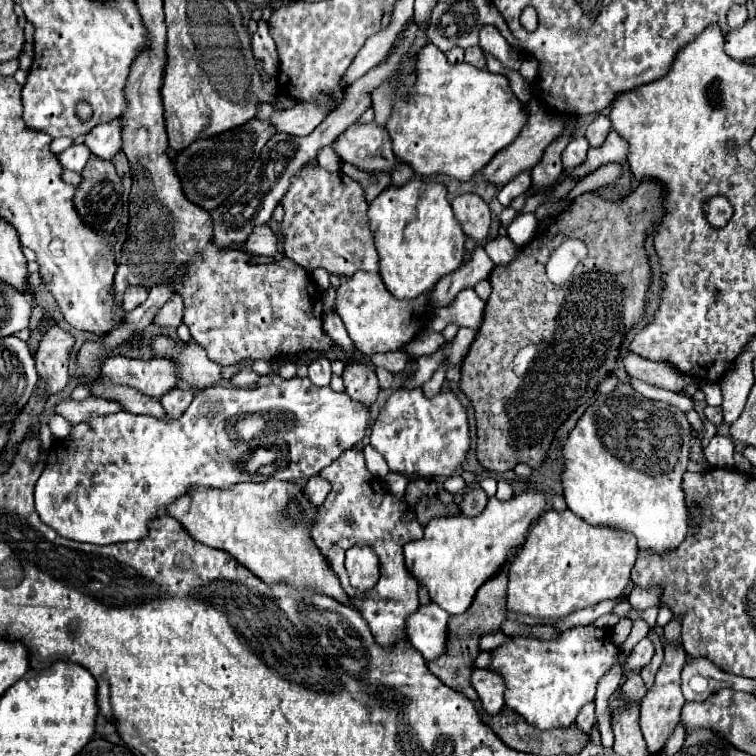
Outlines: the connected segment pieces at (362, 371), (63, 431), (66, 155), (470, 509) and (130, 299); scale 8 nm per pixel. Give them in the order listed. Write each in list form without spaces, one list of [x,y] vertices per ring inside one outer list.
[[[352,364],[346,366],[344,374],[344,386],[346,386],[346,394],[360,402],[364,408],[372,408],[376,398],[378,398],[378,378],[374,374],[374,370],[370,370],[368,366],[360,366],[360,364]]]
[[[58,414],[50,418],[48,426],[50,426],[50,430],[52,430],[52,434],[54,434],[56,440],[58,440],[58,438],[66,438],[68,432],[70,432],[70,428],[72,428],[72,424],[70,424],[66,418],[58,416]]]
[[[74,144],[74,146],[66,148],[58,158],[60,158],[60,164],[64,168],[74,170],[74,172],[82,172],[82,168],[86,166],[86,162],[90,158],[90,150],[88,150],[88,146]]]
[[[476,486],[472,492],[464,496],[460,510],[464,516],[478,516],[486,508],[486,502],[488,502],[488,494],[480,486]]]
[[[130,286],[126,292],[124,292],[124,304],[122,308],[124,310],[134,310],[138,304],[142,304],[144,300],[148,298],[148,290],[144,286]]]

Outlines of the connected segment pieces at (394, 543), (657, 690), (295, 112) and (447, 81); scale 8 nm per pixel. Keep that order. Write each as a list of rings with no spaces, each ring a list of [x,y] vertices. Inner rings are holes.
[[[354,448],[346,450],[338,460],[334,460],[330,466],[326,466],[320,472],[320,476],[326,478],[332,484],[332,490],[326,496],[324,504],[320,506],[316,522],[312,526],[312,538],[314,538],[316,546],[328,558],[334,572],[340,576],[344,592],[354,600],[354,606],[360,610],[360,614],[368,622],[376,642],[380,646],[394,646],[396,642],[408,640],[408,638],[404,638],[404,618],[408,618],[408,614],[412,614],[412,610],[416,610],[416,606],[420,606],[420,602],[418,602],[418,582],[412,578],[412,574],[408,574],[408,570],[404,566],[402,546],[406,542],[422,538],[422,526],[416,520],[414,522],[402,522],[402,512],[406,510],[406,504],[398,502],[392,496],[392,492],[388,490],[388,486],[384,486],[384,482],[380,482],[380,478],[376,478],[368,472],[360,450],[354,450]],[[350,546],[370,546],[378,554],[378,558],[380,558],[380,578],[378,578],[378,582],[372,590],[362,592],[362,590],[352,588],[348,584],[348,574],[346,574],[346,568],[344,568],[344,554]]]
[[[666,644],[664,646],[664,662],[656,674],[654,688],[644,696],[640,702],[640,729],[646,740],[647,750],[650,754],[658,754],[664,750],[668,738],[674,734],[676,724],[680,722],[680,710],[686,704],[682,690],[680,690],[680,670],[686,662],[686,650],[678,644]]]
[[[322,96],[318,98],[316,104],[298,102],[296,106],[288,108],[288,110],[276,110],[270,104],[258,102],[256,104],[256,118],[274,122],[278,132],[308,136],[326,118],[328,110],[330,110],[330,100],[326,100]]]
[[[428,44],[418,56],[416,76],[414,96],[394,104],[386,130],[392,136],[394,154],[422,176],[446,174],[470,180],[528,124],[528,112],[504,74],[478,70],[468,62],[450,64],[440,48]]]

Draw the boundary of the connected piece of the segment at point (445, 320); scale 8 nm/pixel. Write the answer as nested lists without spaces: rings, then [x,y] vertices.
[[[468,288],[462,290],[452,304],[446,308],[436,308],[430,314],[432,322],[428,322],[428,328],[424,328],[424,332],[442,332],[448,324],[480,330],[480,322],[484,318],[484,300],[478,298],[474,288]]]

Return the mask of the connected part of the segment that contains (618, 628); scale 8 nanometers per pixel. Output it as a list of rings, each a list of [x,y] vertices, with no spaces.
[[[620,620],[614,628],[612,628],[612,636],[614,636],[614,644],[622,644],[626,638],[628,638],[628,634],[630,634],[630,628],[632,628],[632,620]]]

